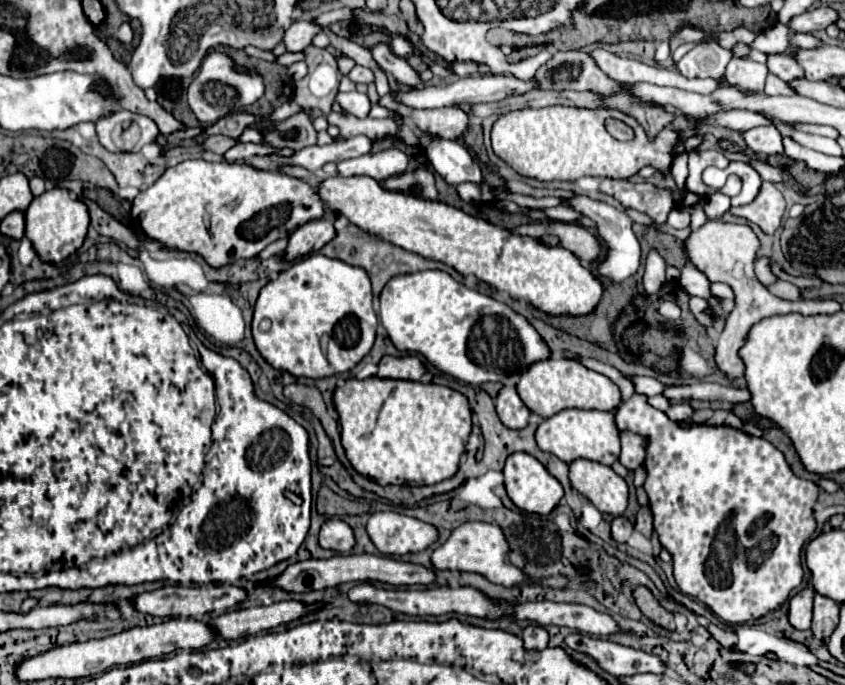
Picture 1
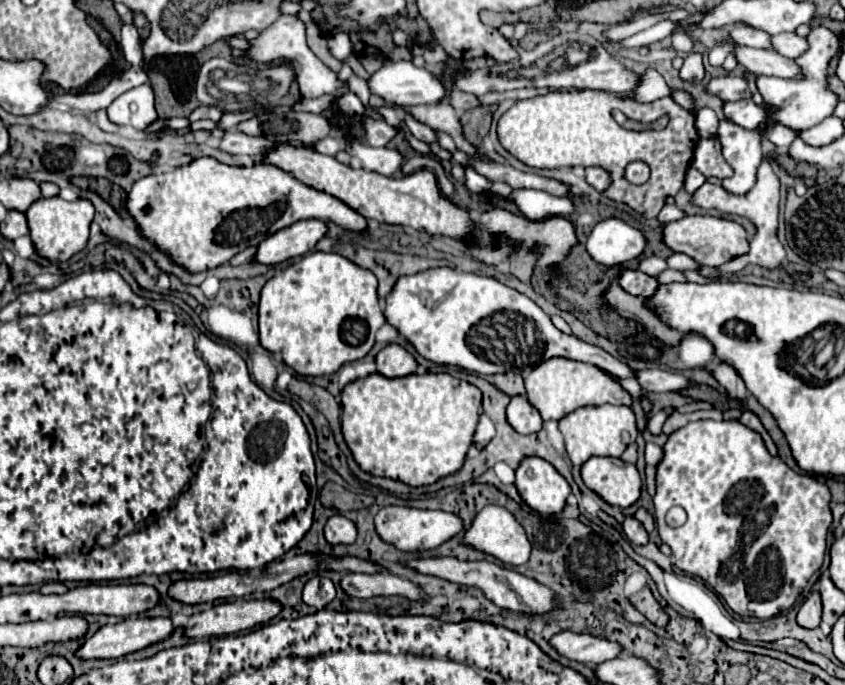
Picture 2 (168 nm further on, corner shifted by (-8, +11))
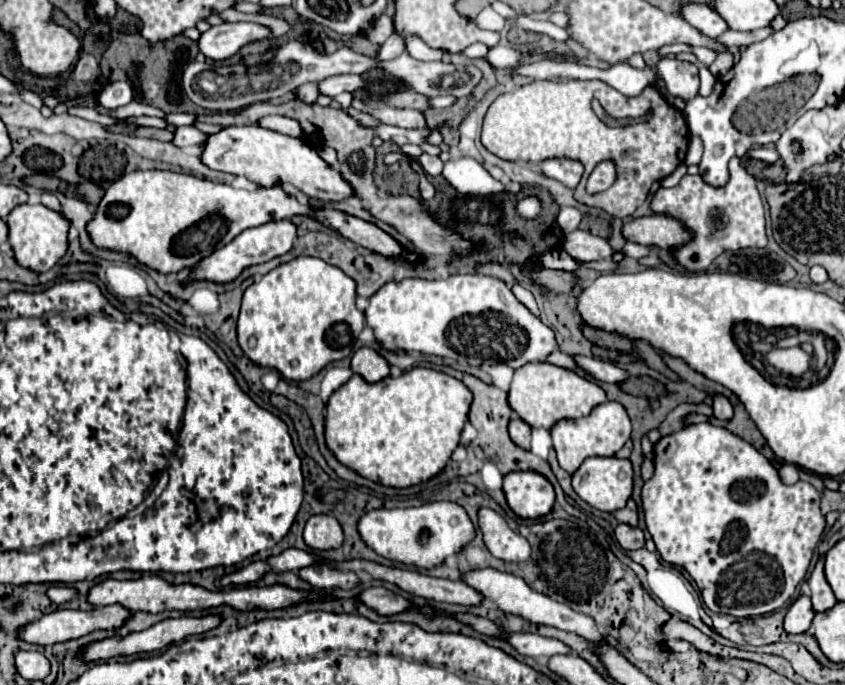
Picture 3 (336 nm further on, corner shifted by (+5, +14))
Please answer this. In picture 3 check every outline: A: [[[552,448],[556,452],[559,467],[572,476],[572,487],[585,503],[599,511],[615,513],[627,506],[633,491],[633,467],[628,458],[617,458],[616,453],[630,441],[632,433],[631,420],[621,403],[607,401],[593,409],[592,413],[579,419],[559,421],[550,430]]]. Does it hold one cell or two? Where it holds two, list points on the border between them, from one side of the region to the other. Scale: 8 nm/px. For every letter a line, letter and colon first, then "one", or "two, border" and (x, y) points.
A: two, border (615, 456), (589, 456), (572, 475)

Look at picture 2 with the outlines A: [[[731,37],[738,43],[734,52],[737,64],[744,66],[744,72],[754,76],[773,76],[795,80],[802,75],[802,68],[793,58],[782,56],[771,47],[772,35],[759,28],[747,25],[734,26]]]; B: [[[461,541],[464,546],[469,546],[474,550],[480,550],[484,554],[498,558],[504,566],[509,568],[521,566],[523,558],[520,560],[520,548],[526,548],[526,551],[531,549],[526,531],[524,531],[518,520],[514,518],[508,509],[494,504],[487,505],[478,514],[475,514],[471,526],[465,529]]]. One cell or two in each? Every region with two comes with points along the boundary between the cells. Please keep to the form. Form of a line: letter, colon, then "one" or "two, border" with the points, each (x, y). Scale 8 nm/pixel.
A: two, border (739, 45), (748, 45), (772, 51)
B: one

